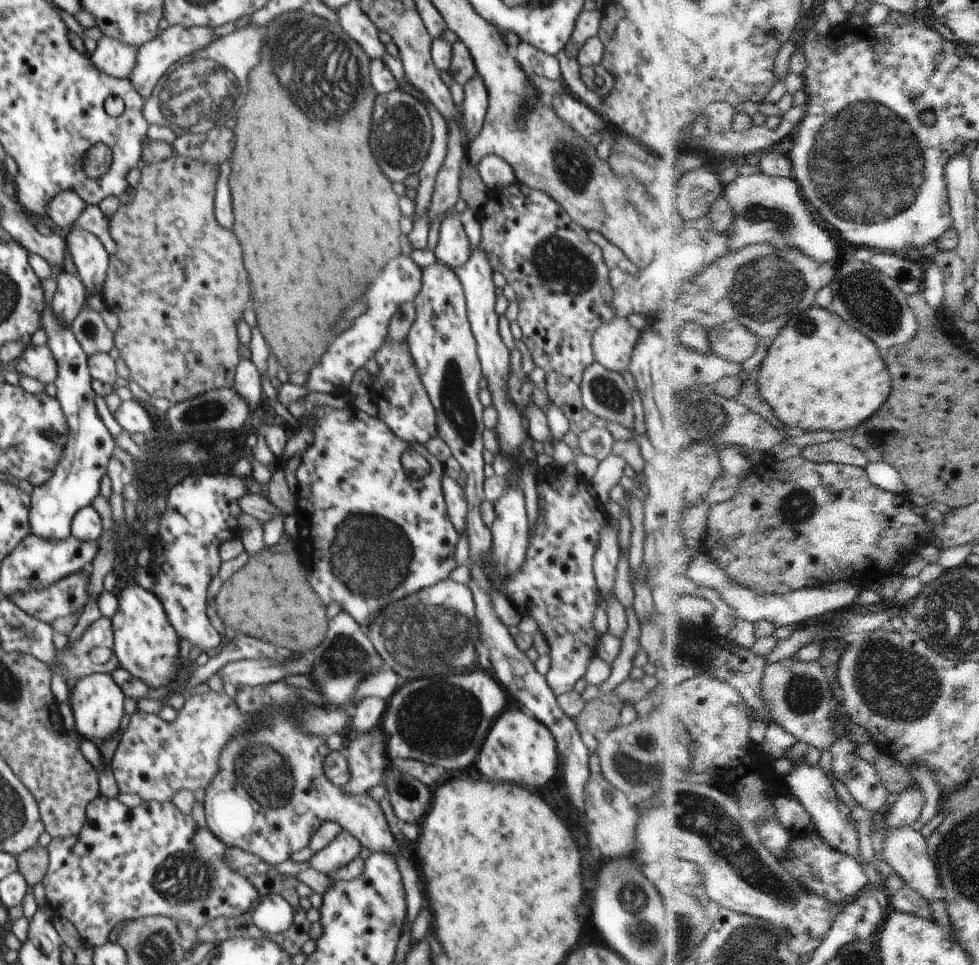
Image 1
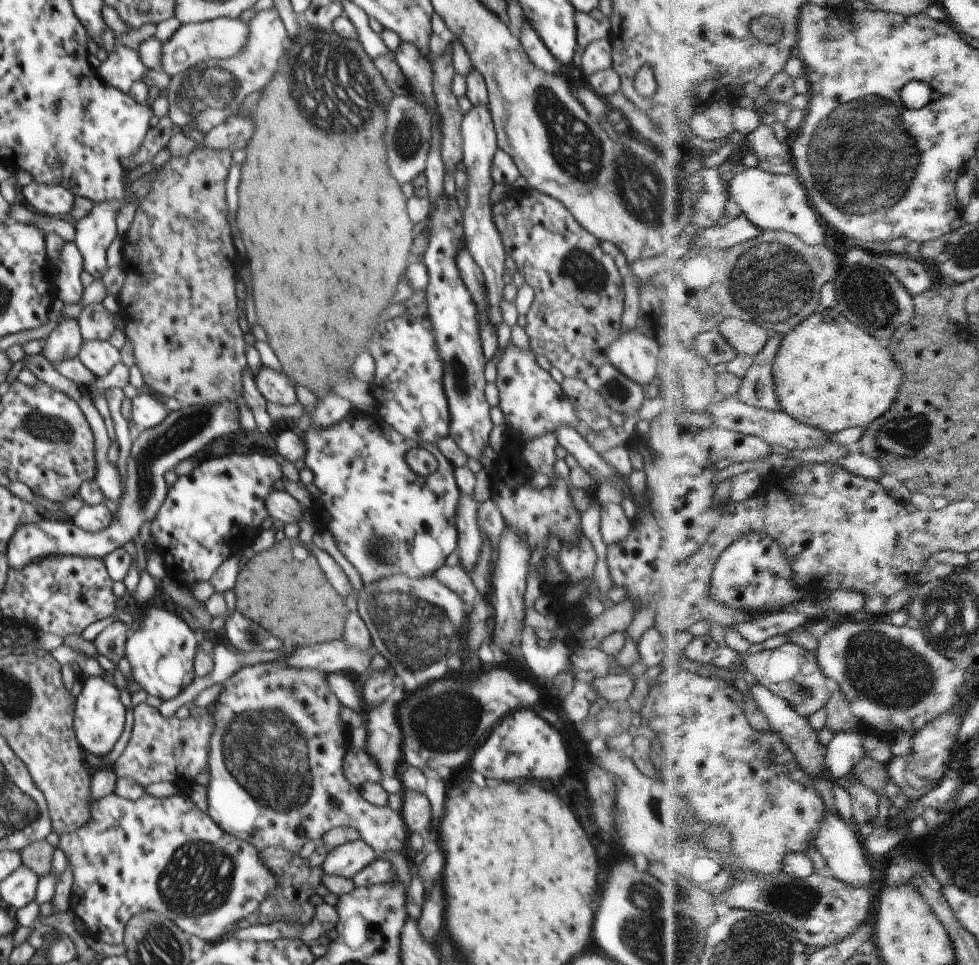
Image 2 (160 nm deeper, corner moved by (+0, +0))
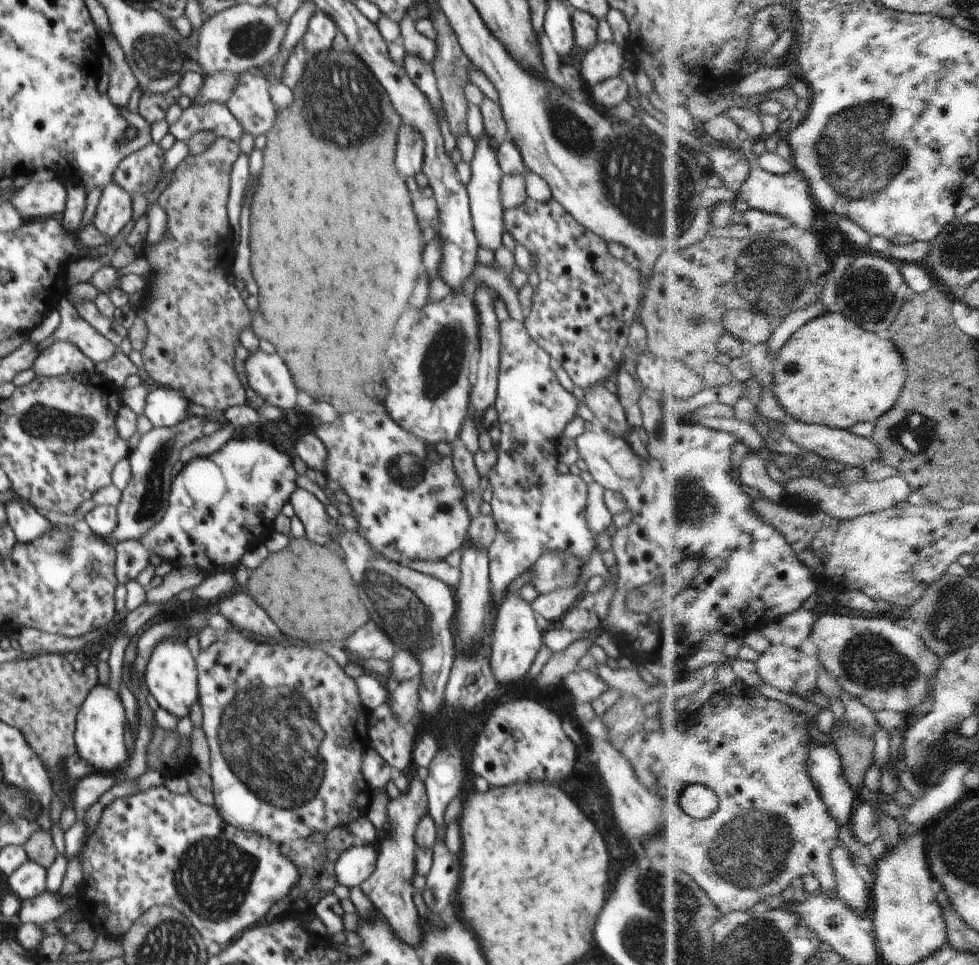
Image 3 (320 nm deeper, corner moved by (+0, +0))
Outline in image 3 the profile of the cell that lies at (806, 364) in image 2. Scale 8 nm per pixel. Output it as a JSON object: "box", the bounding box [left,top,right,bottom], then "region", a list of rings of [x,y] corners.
{"box":[775,312,909,430],"region":[[[828,312],[812,322],[809,322],[802,330],[799,330],[792,340],[781,350],[778,356],[777,365],[775,368],[775,391],[778,398],[782,401],[782,406],[791,414],[792,418],[800,419],[801,421],[819,425],[828,425],[837,429],[850,430],[854,424],[858,422],[870,422],[876,424],[885,414],[896,406],[899,398],[902,396],[903,390],[906,388],[907,378],[909,375],[909,366],[902,351],[892,342],[891,339],[884,339],[874,331],[869,331],[863,326],[860,326],[855,319],[848,318],[842,313]]]}

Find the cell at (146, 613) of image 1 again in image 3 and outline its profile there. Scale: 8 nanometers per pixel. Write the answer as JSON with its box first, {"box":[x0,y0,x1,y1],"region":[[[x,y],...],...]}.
{"box":[143,639,199,719],"region":[[[164,639],[156,646],[143,676],[150,694],[158,701],[159,706],[178,719],[189,715],[192,705],[199,702],[196,661],[186,642],[180,639]]]}

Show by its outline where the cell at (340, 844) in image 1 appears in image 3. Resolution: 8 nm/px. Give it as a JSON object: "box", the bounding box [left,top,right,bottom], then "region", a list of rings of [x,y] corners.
{"box":[335,844,377,889],"region":[[[354,844],[342,852],[335,862],[337,882],[350,889],[359,887],[373,875],[377,861],[377,852],[373,845]]]}

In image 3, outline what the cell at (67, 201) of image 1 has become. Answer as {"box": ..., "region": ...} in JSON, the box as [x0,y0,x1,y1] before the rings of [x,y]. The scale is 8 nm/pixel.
{"box":[6,180,66,221],"region":[[[27,180],[6,202],[27,221],[61,216],[66,199],[65,183],[61,180],[43,182]]]}

